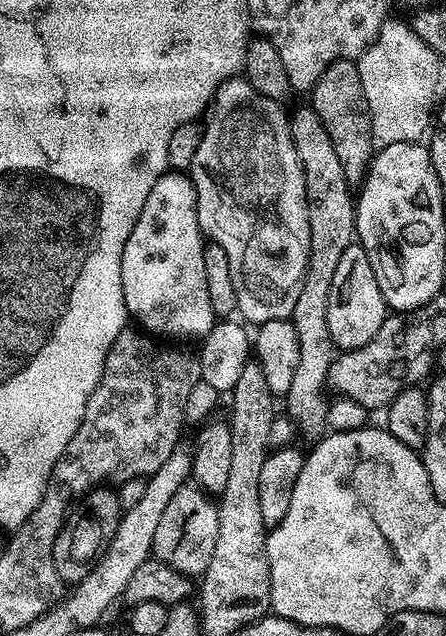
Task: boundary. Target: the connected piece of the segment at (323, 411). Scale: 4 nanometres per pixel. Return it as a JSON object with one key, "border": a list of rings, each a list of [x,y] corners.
{"border":[[[312,105],[297,107],[291,111],[289,132],[305,178],[311,249],[309,264],[291,316],[295,333],[299,336],[299,365],[295,368],[291,389],[284,395],[283,403],[289,406],[287,414],[302,436],[321,437],[327,431],[330,400],[325,399],[325,391],[327,392],[329,370],[339,354],[331,341],[331,329],[327,329],[327,296],[331,293],[335,269],[343,258],[343,249],[347,249],[347,245],[355,241],[357,208],[354,192],[343,173],[343,165],[339,165],[339,157],[335,154],[335,145],[331,143],[331,137],[327,135],[327,129],[323,129],[323,121],[319,121],[319,113],[315,113]]]}

